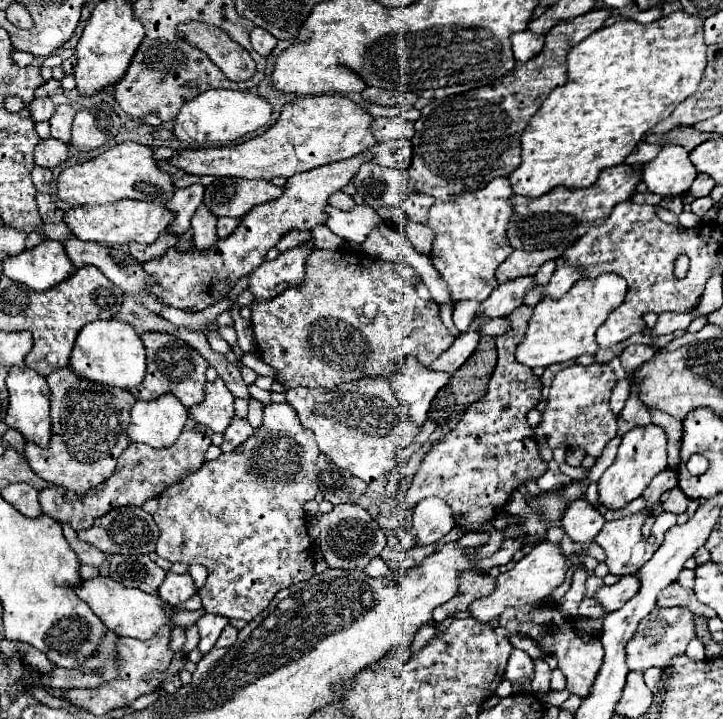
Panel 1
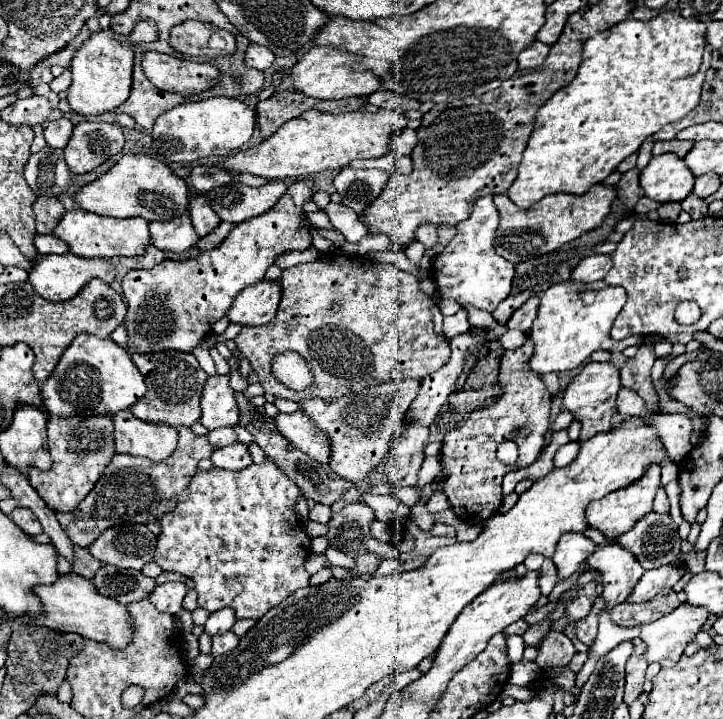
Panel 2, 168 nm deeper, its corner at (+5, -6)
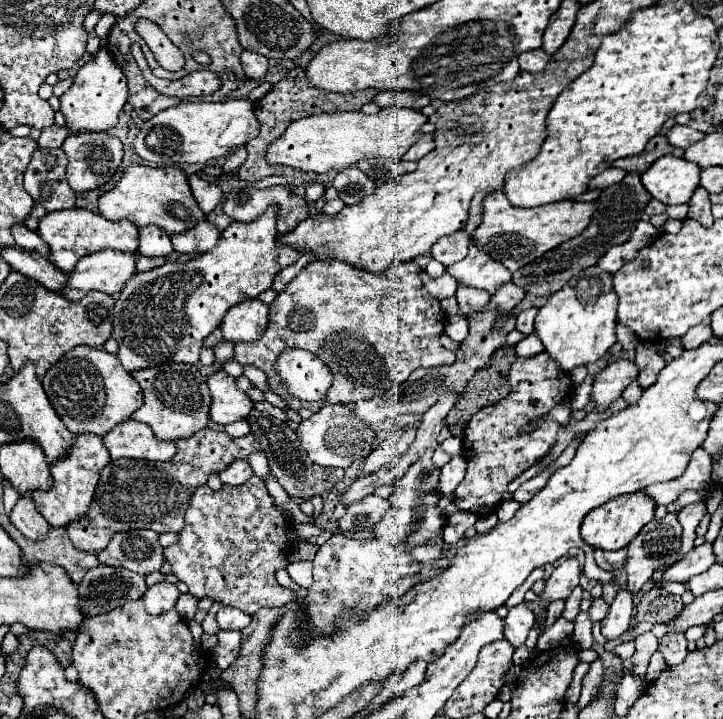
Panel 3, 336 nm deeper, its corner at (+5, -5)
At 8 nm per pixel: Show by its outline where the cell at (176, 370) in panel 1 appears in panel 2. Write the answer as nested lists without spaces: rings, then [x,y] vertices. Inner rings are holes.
[[[166,350],[166,352],[152,352],[152,354],[132,354],[148,392],[130,408],[130,412],[146,422],[164,422],[168,426],[192,426],[200,420],[200,396],[208,374],[200,368],[198,360],[190,352],[180,350]]]

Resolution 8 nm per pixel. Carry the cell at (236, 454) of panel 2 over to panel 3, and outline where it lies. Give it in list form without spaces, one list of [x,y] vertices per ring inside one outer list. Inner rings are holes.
[[[240,461],[240,463],[232,463],[232,467],[224,469],[224,471],[220,473],[220,479],[222,479],[222,483],[226,483],[226,485],[230,485],[230,487],[240,487],[240,485],[244,485],[252,475],[254,475],[254,473],[252,473],[252,467],[248,465],[248,461]]]

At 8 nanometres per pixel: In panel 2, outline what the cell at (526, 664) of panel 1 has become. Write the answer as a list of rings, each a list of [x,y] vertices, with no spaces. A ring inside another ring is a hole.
[[[506,636],[508,642],[508,658],[510,664],[516,664],[522,660],[522,652],[524,652],[524,640],[522,636]]]

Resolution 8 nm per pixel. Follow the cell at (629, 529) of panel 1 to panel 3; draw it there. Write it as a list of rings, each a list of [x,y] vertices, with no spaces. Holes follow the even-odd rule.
[[[620,589],[616,599],[610,605],[608,617],[602,619],[602,635],[606,637],[606,641],[618,639],[628,629],[630,617],[632,617],[632,609],[634,609],[632,595],[626,589]]]

